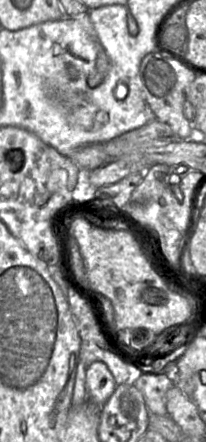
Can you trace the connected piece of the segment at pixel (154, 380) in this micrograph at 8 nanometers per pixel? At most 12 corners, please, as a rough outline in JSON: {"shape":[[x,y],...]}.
{"shape":[[141,373],[133,385],[150,414],[168,415],[172,375]]}

